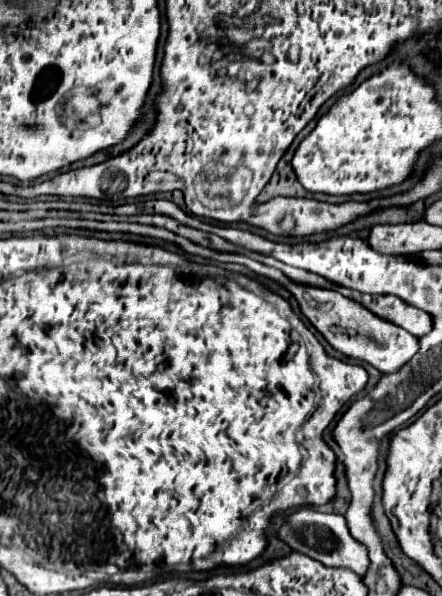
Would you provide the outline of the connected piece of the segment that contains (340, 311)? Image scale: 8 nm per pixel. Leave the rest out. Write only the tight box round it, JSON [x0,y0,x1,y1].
[25,219,417,373]

